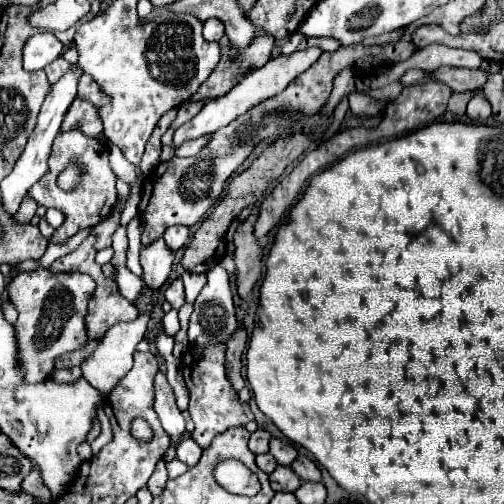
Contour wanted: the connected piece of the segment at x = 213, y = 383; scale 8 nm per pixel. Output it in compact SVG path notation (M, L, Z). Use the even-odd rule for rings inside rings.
M190 344L186 354L182 356L182 376L186 380L186 386L190 390L190 416L196 424L192 432L192 440L200 448L208 448L214 440L214 436L226 432L232 426L244 426L254 420L254 414L250 412L248 404L240 404L238 392L232 388L226 368L224 368L224 348L226 344L212 344L212 346L196 346Z

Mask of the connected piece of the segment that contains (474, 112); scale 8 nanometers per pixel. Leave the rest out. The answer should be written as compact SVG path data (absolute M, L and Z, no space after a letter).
M475 95L468 102L468 110L466 110L466 116L472 120L472 122L482 122L486 118L492 116L492 108L490 102L483 96Z

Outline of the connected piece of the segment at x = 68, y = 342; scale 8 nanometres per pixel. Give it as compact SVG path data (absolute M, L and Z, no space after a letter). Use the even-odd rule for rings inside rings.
M36 268L32 272L18 274L10 286L8 296L16 304L18 320L18 346L20 346L20 364L24 368L24 378L32 384L46 380L54 370L54 360L60 354L80 350L88 344L84 336L84 316L86 304L96 288L96 282L90 276L62 276L46 268Z

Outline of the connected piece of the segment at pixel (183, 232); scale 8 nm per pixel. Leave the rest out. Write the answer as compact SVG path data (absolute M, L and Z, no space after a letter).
M170 226L166 232L164 232L164 240L168 244L170 250L178 250L186 244L188 240L188 234L190 234L190 228L188 226Z

